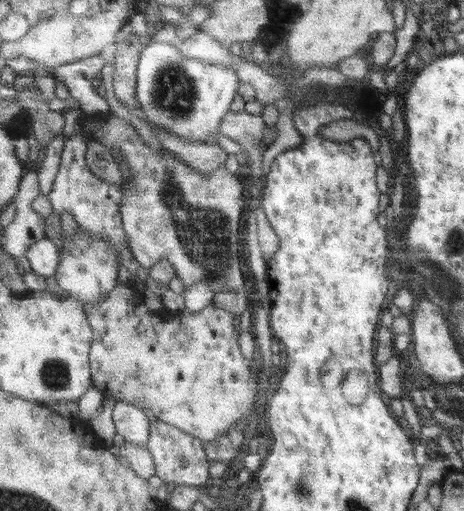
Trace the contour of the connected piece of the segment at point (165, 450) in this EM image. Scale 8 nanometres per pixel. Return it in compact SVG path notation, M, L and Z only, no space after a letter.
M158 420L152 423L152 438L150 450L157 464L157 476L166 483L174 482L175 485L186 484L200 487L205 485L210 477L211 460L205 449L205 442L197 436L192 436L177 426Z

